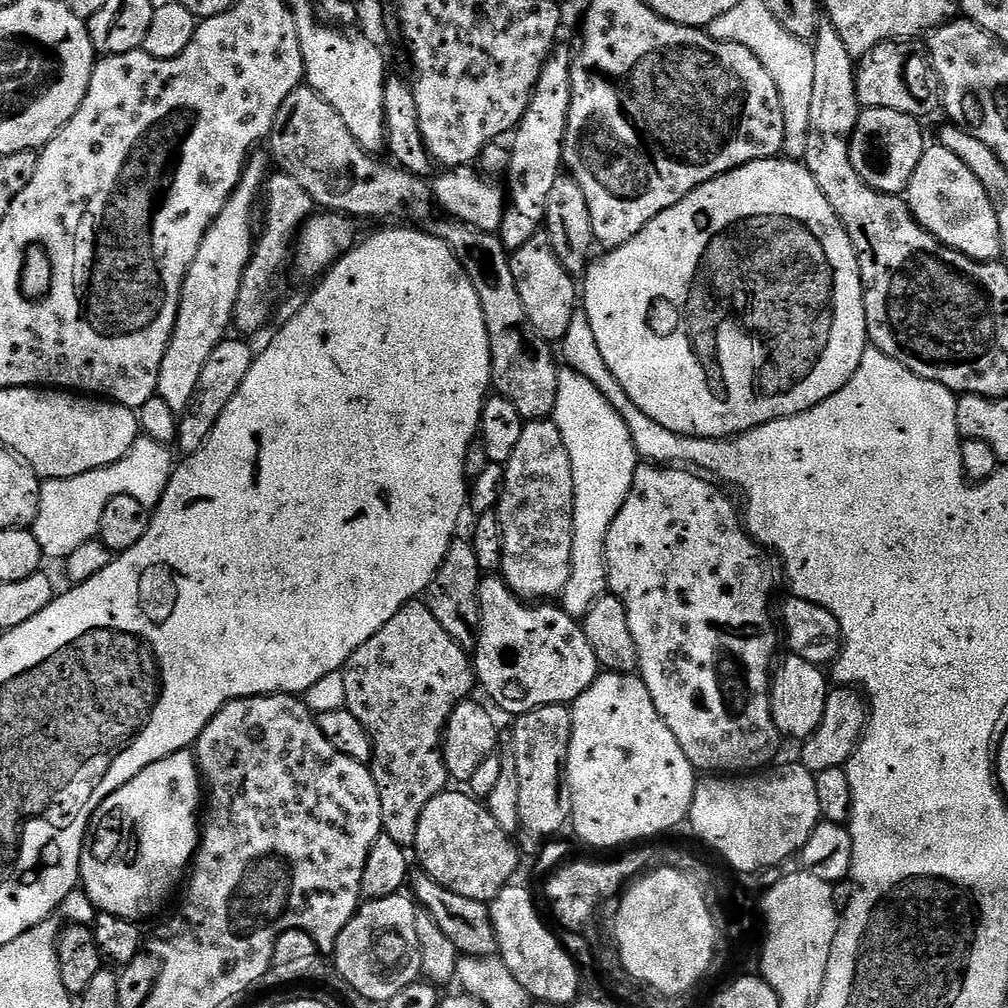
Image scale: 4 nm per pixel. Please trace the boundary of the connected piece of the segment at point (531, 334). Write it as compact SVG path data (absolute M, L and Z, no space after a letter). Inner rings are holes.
M440 216L433 218L431 231L452 247L453 254L460 260L470 282L474 282L474 290L478 290L480 295L490 338L495 391L514 402L514 406L518 406L518 414L522 414L525 421L549 419L555 413L558 402L560 368L558 360L556 364L552 357L553 345L541 338L534 326L530 326L530 318L526 318L526 306L522 306L518 282L514 282L512 257L508 249L497 233L478 230L465 220Z

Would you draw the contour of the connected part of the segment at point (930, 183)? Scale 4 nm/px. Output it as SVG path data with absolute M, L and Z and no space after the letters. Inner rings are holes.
M939 142L933 143L933 148L925 147L918 170L914 170L914 178L908 183L906 199L912 217L946 247L975 260L999 257L998 218L994 218L994 206L986 190L982 190L982 182L970 174L970 166L958 154L950 154Z

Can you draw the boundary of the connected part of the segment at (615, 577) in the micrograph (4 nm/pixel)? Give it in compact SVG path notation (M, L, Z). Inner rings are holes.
M644 462L637 467L630 494L622 510L618 510L618 518L614 518L606 534L604 557L608 567L608 588L611 595L616 596L626 606L630 634L634 634L634 646L638 646L640 659L638 675L643 680L646 690L650 690L650 698L654 698L654 706L662 722L670 726L670 734L678 738L678 746L682 746L693 768L704 774L752 774L757 770L767 769L773 763L771 760L775 758L776 751L782 743L780 731L774 726L772 717L770 679L774 661L777 659L776 636L778 640L778 624L774 619L772 595L776 592L776 583L779 580L781 583L782 572L773 553L769 552L763 544L757 544L748 535L747 527L742 523L741 513L740 516L736 513L735 506L715 488L717 485L711 479L703 475L695 476L695 474L700 475L684 466L661 466L655 462Z

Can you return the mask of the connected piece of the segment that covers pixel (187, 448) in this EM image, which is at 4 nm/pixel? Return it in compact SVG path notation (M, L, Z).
M226 338L210 354L202 374L198 374L198 390L194 390L194 398L190 398L190 406L179 417L180 425L176 435L175 447L181 448L184 454L196 452L210 438L210 430L222 418L222 410L230 406L230 398L238 394L238 386L246 382L246 374L250 374L250 366L254 359L254 351L244 340Z

